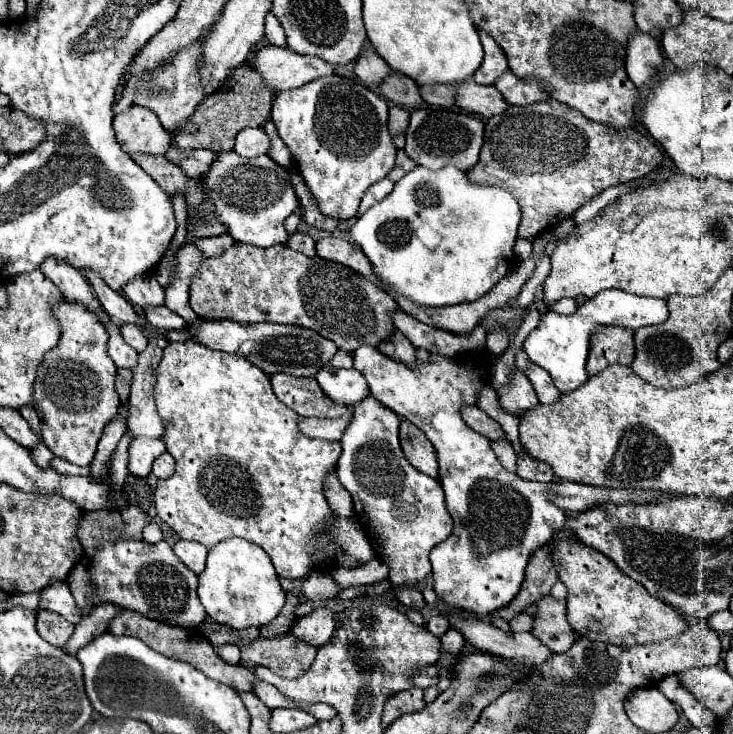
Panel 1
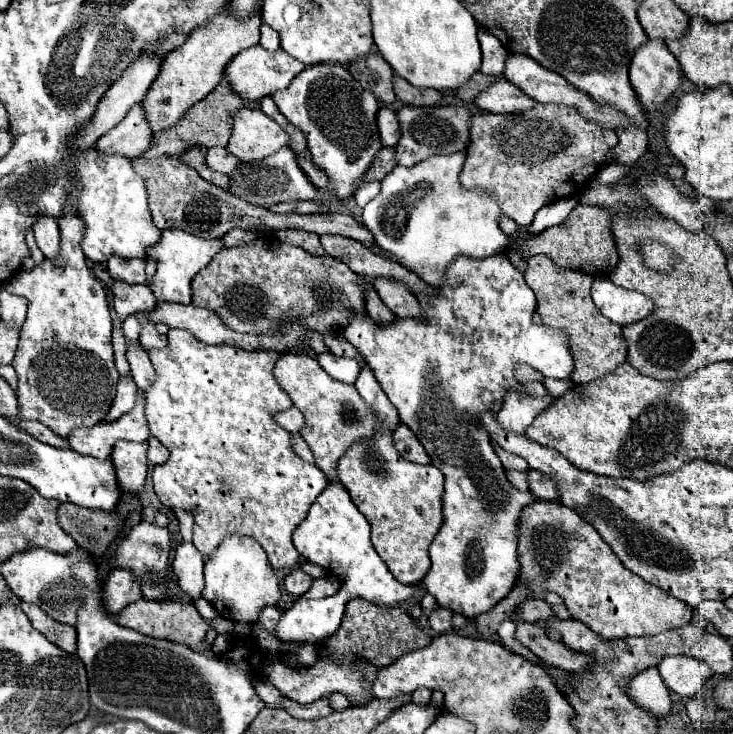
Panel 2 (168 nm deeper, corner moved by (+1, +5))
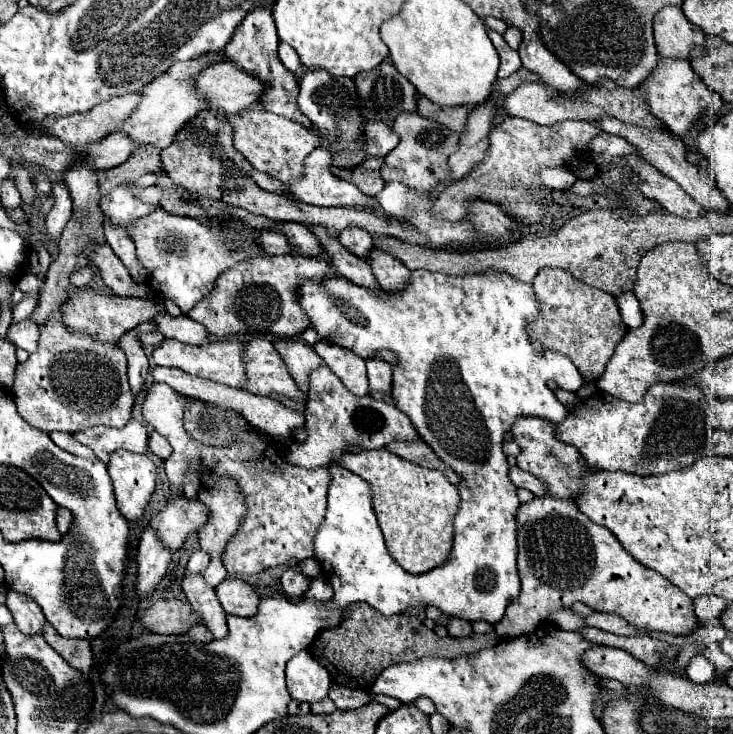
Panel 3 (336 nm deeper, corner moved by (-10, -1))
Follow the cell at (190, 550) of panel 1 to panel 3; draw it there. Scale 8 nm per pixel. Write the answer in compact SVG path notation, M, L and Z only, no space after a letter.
M186 574L182 580L182 590L186 598L190 600L194 612L204 620L206 628L216 636L216 638L226 638L228 628L226 628L226 614L216 598L216 592L212 586L208 586L202 578L202 574Z

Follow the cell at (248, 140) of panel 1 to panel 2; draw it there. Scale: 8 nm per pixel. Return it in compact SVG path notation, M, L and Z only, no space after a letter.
M241 108L231 114L231 138L227 144L227 150L237 156L243 162L253 162L253 160L263 160L271 154L275 154L281 148L289 146L289 134L269 116L265 116L259 108Z

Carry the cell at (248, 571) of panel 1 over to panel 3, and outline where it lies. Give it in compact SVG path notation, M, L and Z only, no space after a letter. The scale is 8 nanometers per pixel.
M226 578L224 582L220 582L220 586L216 586L216 594L226 614L256 616L260 594L254 584L240 578Z

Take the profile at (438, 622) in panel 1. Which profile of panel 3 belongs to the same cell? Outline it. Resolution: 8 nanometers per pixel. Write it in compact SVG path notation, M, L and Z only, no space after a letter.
M450 618L448 624L446 624L446 630L454 638L464 638L464 636L470 636L472 634L470 622L468 620L460 620L460 618Z

